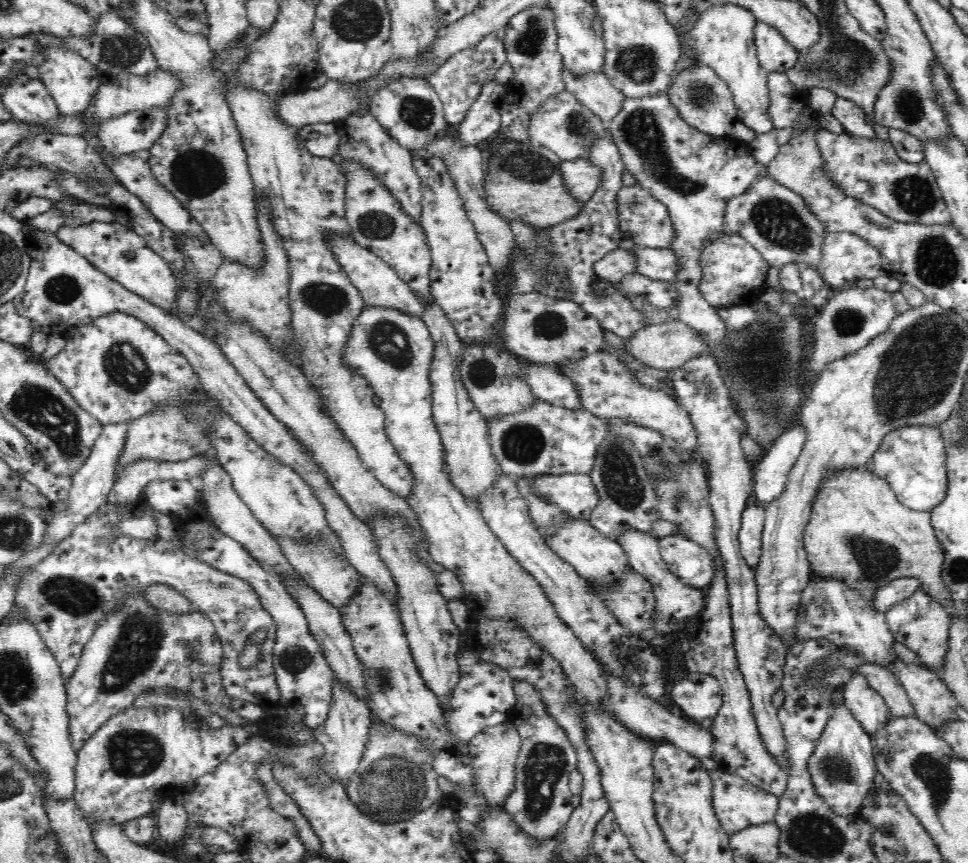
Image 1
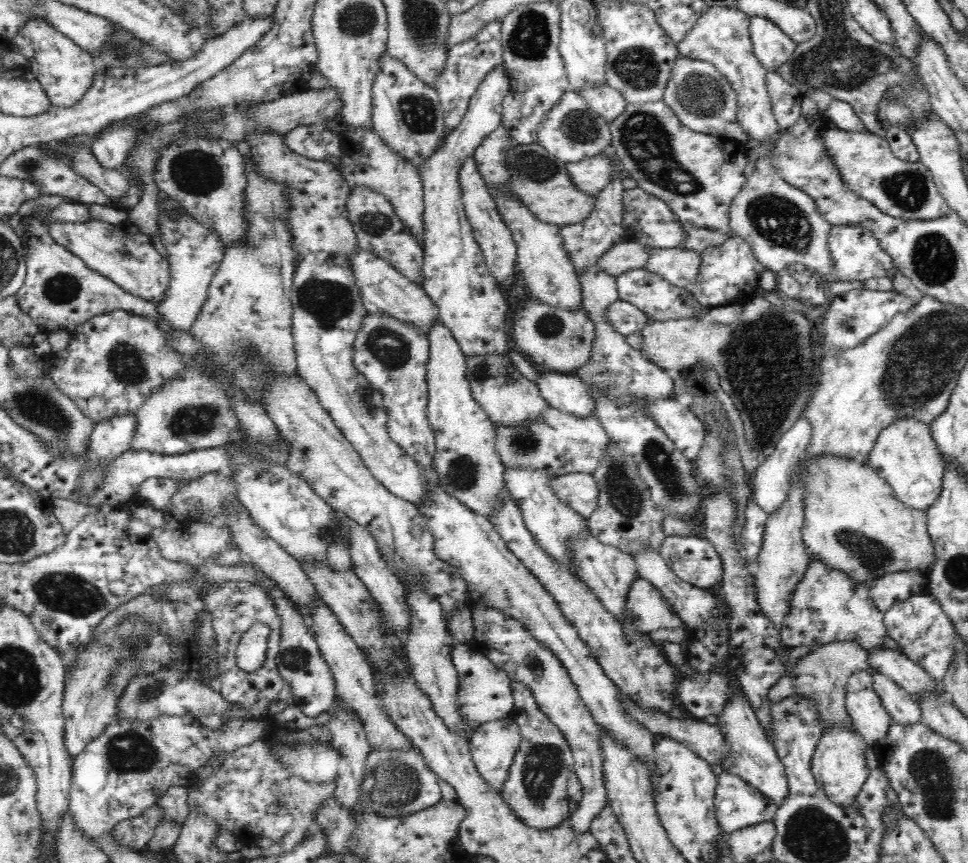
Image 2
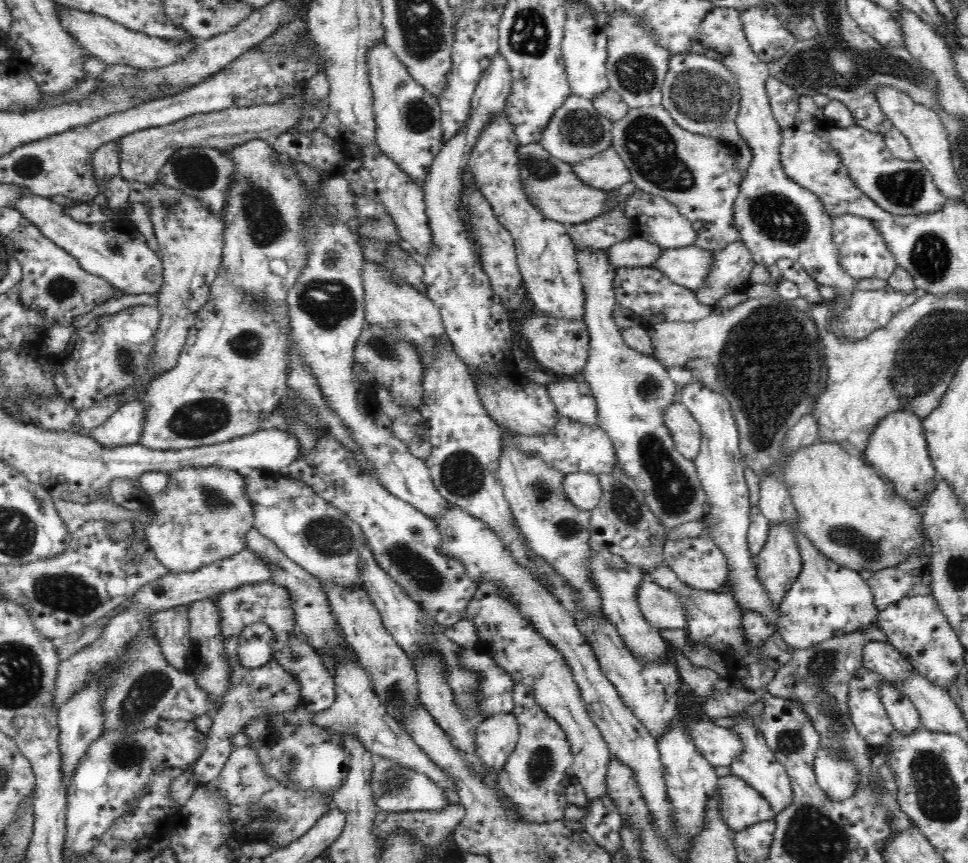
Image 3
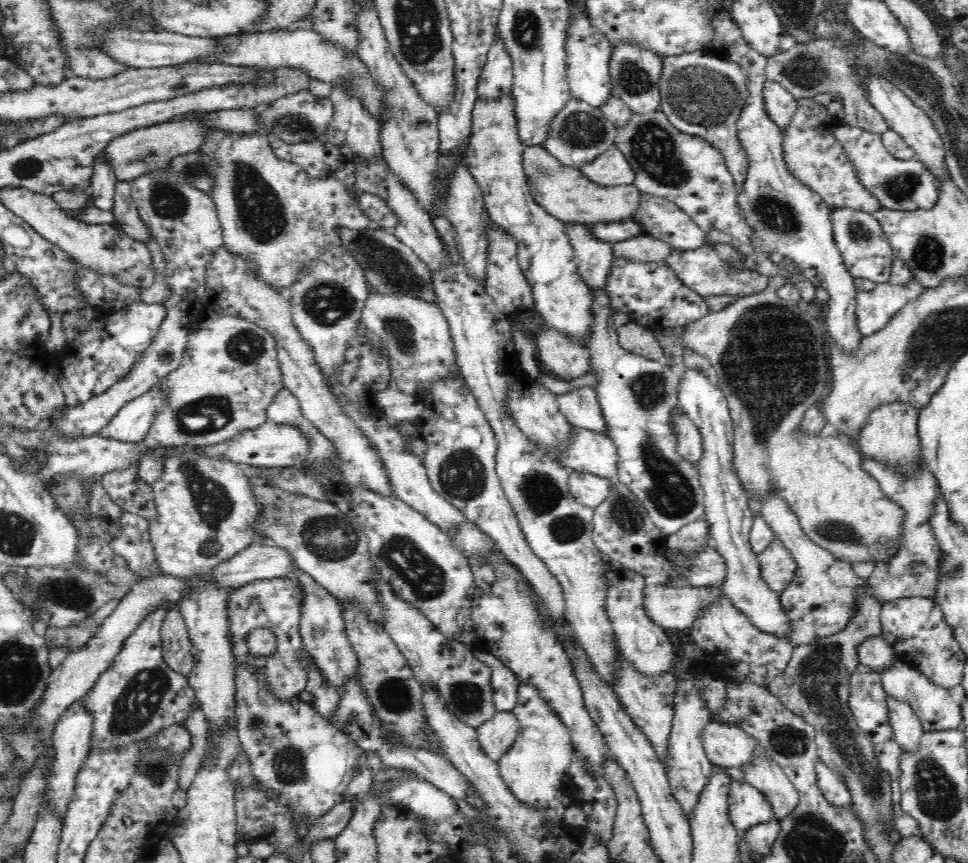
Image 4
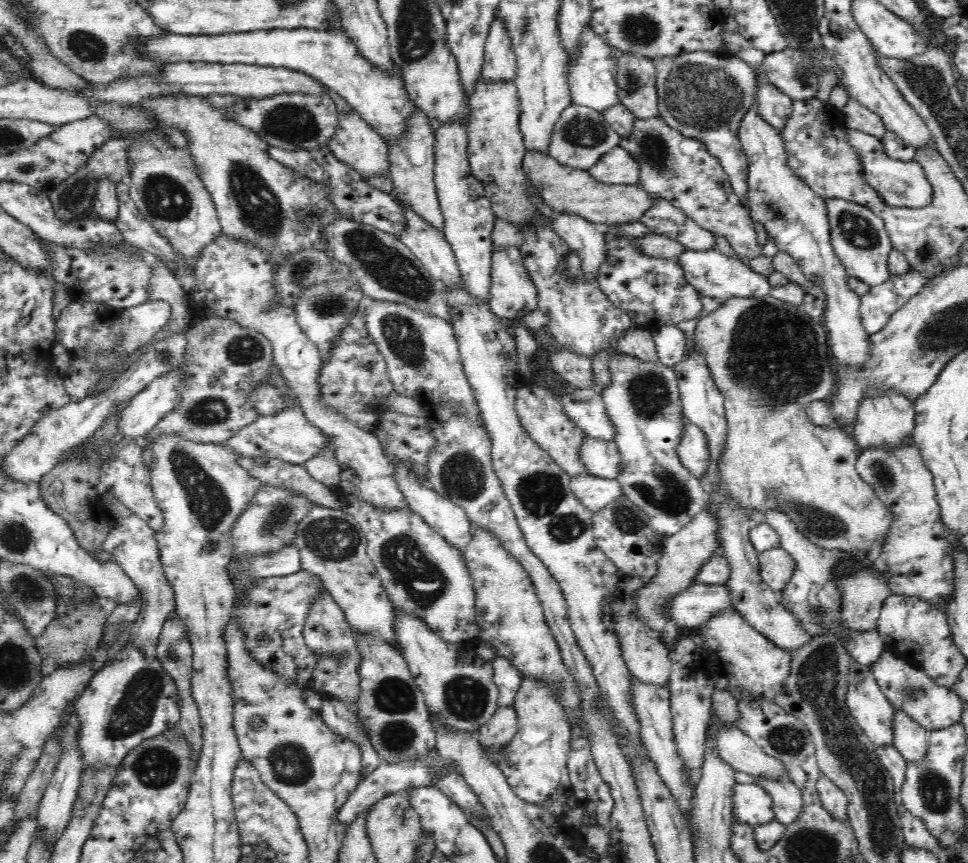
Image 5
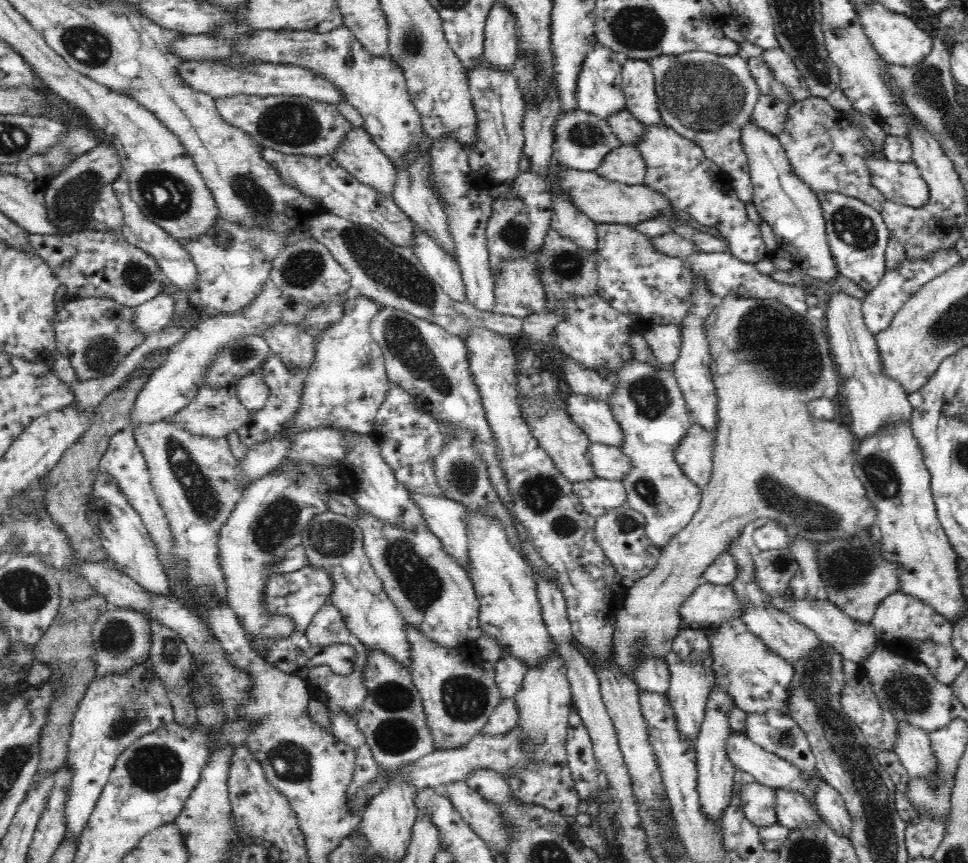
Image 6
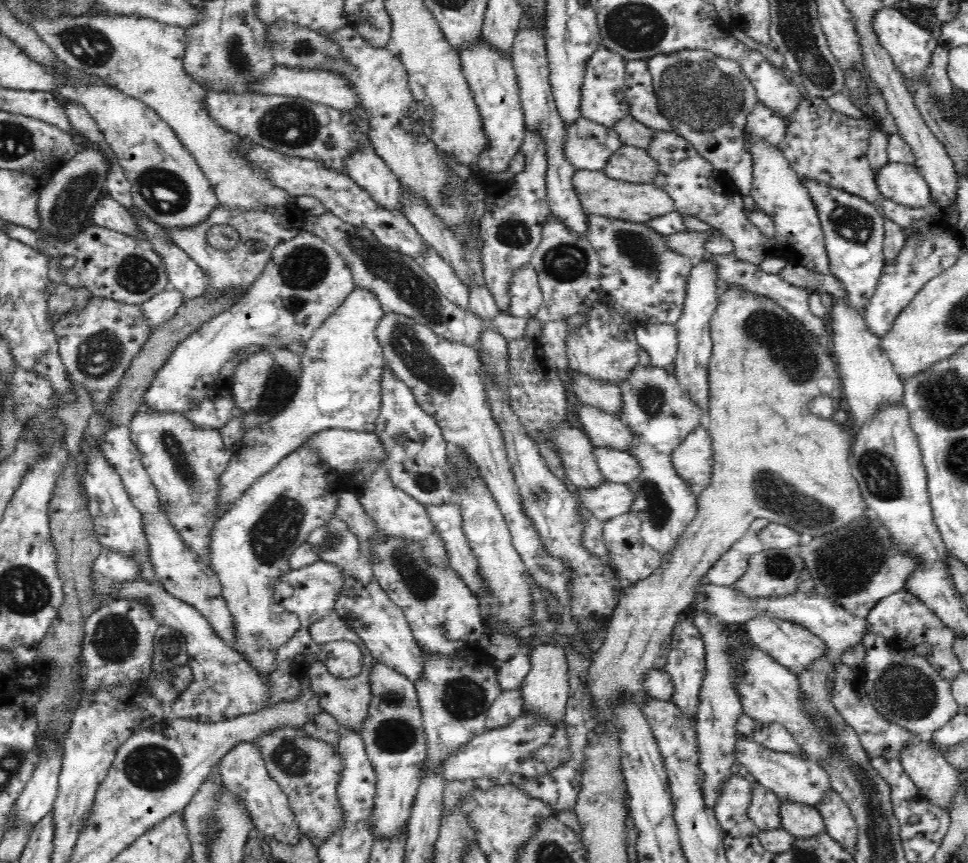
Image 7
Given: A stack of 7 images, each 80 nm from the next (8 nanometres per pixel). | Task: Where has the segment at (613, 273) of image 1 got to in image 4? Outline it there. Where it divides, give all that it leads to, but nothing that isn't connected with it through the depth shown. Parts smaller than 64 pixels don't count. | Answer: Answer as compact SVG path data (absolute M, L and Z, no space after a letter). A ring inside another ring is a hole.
M646 235L613 244L614 258L630 259L633 262L663 262L674 251L668 242Z

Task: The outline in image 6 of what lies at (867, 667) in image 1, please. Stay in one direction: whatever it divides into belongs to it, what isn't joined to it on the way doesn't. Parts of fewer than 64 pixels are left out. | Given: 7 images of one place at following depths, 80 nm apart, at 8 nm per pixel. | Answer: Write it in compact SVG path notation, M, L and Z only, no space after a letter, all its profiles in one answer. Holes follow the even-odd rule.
M899 722L894 752L911 778L932 778L939 765L931 748L929 733L908 723Z

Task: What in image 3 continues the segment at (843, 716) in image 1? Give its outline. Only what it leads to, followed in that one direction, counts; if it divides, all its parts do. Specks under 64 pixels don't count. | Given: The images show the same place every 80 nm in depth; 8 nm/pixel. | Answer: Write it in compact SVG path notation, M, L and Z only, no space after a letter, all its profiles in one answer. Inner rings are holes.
M820 748L815 759L814 772L819 787L830 800L844 802L858 790L857 768L848 759L834 757L830 749Z

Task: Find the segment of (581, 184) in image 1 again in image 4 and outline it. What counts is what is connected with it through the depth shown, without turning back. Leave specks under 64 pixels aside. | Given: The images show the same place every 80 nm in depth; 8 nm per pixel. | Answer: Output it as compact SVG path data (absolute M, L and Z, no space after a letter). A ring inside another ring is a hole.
M616 146L602 152L592 162L584 164L580 167L580 171L590 181L605 187L632 184L636 176L630 161L624 157L624 153Z

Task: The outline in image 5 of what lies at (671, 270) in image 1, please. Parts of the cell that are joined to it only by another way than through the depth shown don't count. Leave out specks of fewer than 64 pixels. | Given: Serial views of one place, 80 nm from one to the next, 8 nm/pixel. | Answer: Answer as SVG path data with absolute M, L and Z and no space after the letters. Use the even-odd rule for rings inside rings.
M685 250L676 258L682 268L688 283L696 289L701 296L718 298L725 301L727 298L750 298L752 296L773 296L782 302L801 306L805 298L805 289L796 283L788 283L786 286L773 287L768 277L754 272L748 264L734 256L726 256L718 250L694 251Z

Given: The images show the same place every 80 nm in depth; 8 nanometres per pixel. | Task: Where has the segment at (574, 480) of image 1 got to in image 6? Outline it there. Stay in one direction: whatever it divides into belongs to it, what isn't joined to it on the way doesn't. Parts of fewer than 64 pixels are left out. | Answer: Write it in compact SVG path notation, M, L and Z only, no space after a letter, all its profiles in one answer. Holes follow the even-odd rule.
M600 478L589 482L574 483L573 492L580 499L585 512L597 519L614 508L620 508L628 498L622 481Z

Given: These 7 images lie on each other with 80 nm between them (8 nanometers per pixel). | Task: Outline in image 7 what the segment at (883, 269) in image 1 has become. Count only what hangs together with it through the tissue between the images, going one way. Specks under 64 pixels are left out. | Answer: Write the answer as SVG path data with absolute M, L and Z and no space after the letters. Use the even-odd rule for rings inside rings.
M804 177L801 183L808 189L810 199L818 209L830 260L830 275L844 285L842 299L864 317L864 308L870 302L886 264L883 253L886 236L884 217L878 213L876 206L861 196Z

